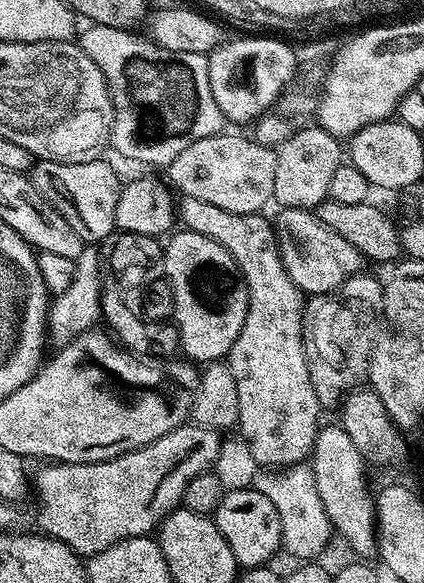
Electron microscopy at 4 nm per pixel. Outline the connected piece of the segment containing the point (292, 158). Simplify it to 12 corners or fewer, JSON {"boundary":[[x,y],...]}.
{"boundary":[[300,125],[275,150],[272,199],[314,211],[328,201],[341,142]]}

